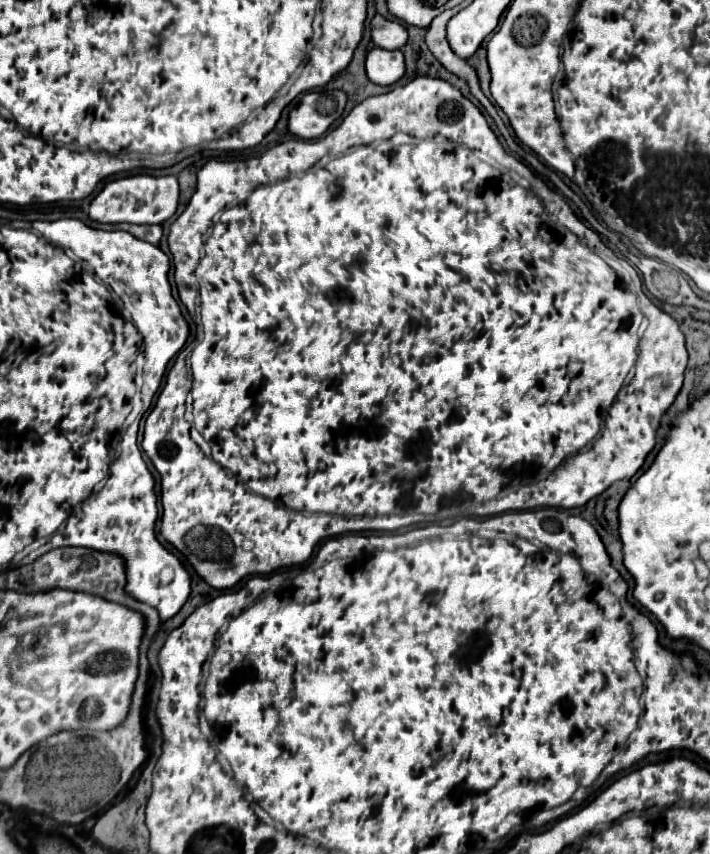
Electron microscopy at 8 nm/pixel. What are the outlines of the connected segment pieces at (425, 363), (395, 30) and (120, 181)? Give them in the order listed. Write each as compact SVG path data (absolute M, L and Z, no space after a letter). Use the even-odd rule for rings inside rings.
M419 76L419 78L415 78L415 80L411 80L411 82L403 84L403 86L393 88L393 90L387 92L387 94L369 96L369 98L365 98L361 104L357 104L357 106L349 112L349 116L343 120L343 124L339 124L333 132L329 132L323 137L312 140L312 142L310 142L310 140L302 140L293 137L290 138L289 141L285 141L268 149L259 156L259 158L251 158L251 160L245 160L245 162L239 162L239 160L235 160L235 162L209 160L209 162L197 172L197 188L195 188L195 194L191 196L191 200L189 200L185 212L171 224L169 232L171 232L171 234L169 234L167 242L169 242L169 250L171 250L171 254L173 254L175 284L177 284L177 290L179 290L179 298L181 298L181 302L187 306L187 310L189 310L189 314L191 314L191 317L195 320L194 322L197 324L199 330L202 332L203 329L203 340L197 344L197 341L201 338L201 334L198 335L198 339L186 347L191 348L187 358L185 359L185 356L179 356L179 360L177 360L177 362L173 364L173 368L169 370L169 374L167 374L167 378L165 378L165 386L163 386L163 390L161 390L161 394L159 394L159 398L157 398L153 410L149 412L149 416L147 416L147 420L145 420L141 448L143 448L143 452L149 456L149 460L153 462L155 470L161 474L161 504L163 504L163 518L161 518L161 530L159 530L161 536L163 536L169 544L173 544L173 546L189 560L189 564L195 568L195 572L197 572L209 586L213 586L213 588L217 588L217 590L233 588L233 586L235 586L241 578L245 578L245 576L269 574L269 572L273 572L273 570L277 570L277 568L283 568L283 566L301 564L301 562L305 562L305 560L313 554L313 548L317 546L317 542L323 540L323 538L327 538L327 536L339 536L339 534L345 534L345 532L361 532L361 530L377 530L377 532L389 532L389 530L391 530L391 532L393 532L393 530L419 524L419 522L421 522L421 524L429 524L429 522L435 522L435 520L437 520L437 522L447 522L447 520L451 520L451 518L457 520L457 518L463 518L463 516L479 516L479 518L485 518L485 516L493 516L493 514L501 514L501 512L509 512L509 510L533 510L533 508L545 508L545 506L551 506L551 508L577 508L577 506L583 506L587 500L591 500L591 498L599 496L601 492L605 492L613 482L631 478L631 476L643 466L647 454L649 454L649 452L655 448L655 444L657 444L657 430L661 428L661 420L663 420L665 412L669 410L669 406L673 404L673 400L675 400L675 396L677 396L677 392L681 390L681 384L683 384L683 372L685 372L685 366L687 366L685 338L683 338L683 334L679 332L677 322L675 322L667 312L663 312L661 308L657 308L657 306L645 296L642 291L642 281L637 270L624 260L618 258L612 250L603 243L594 230L585 226L561 194L558 194L558 192L553 189L551 190L539 176L535 176L527 166L523 166L519 160L515 160L515 157L509 156L509 154L503 150L503 146L499 144L499 140L497 140L497 136L493 134L493 130L489 128L489 124L487 124L485 116L479 112L479 108L477 108L471 100L467 100L457 88L453 88L449 82L445 82L445 80L441 80L441 78ZM308 170L309 172L305 172L305 174L301 174L301 176L289 176L289 174L293 174L293 172ZM198 300L201 301L200 316L196 313ZM633 360L637 360L637 362L635 362L635 376L633 376L633 380L619 392L619 388L621 388L621 384L623 384L627 372L633 368ZM603 418L604 428L603 432L601 432L601 436L599 436L597 440L594 440L593 444L591 444L591 448L589 448L589 446L585 448L585 444L589 444L589 440L593 440L593 436L597 434L597 428L601 428L601 420L603 420ZM199 524L201 524L201 534L187 534L193 526L199 526Z
M375 16L371 20L371 42L385 50L399 50L407 44L407 30L399 22Z
M133 174L107 182L103 190L91 200L89 218L103 224L117 224L117 222L163 224L175 214L177 200L179 200L179 184L175 176Z

